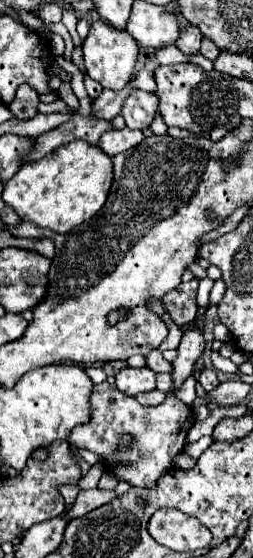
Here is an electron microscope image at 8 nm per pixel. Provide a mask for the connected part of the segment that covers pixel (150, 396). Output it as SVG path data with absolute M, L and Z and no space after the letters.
M159 390L143 392L143 394L139 394L139 396L137 396L139 404L143 404L143 406L157 406L157 404L161 404L161 402L163 402L163 398L165 398L165 394L163 394L163 392L159 392Z

